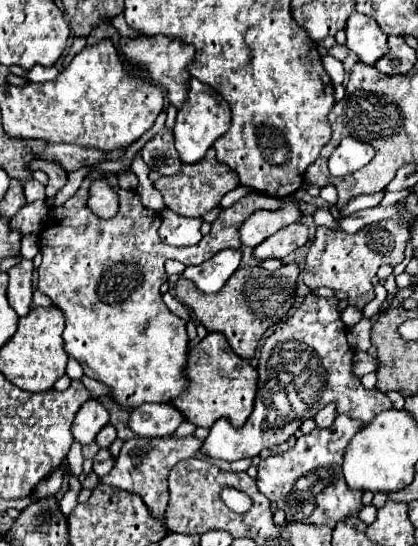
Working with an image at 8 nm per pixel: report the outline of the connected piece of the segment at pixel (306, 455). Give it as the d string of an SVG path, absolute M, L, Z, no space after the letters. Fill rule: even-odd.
M337 416L333 426L315 428L313 432L297 438L297 444L289 452L261 460L257 486L271 502L277 504L279 510L287 514L287 522L305 522L335 528L339 520L359 514L359 510L363 508L363 492L349 490L341 472L345 446L359 428L361 422L349 416Z

